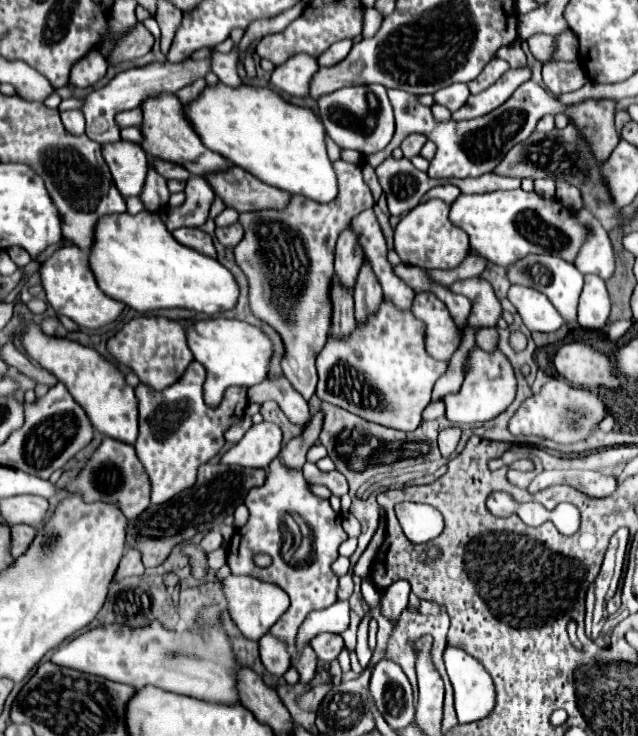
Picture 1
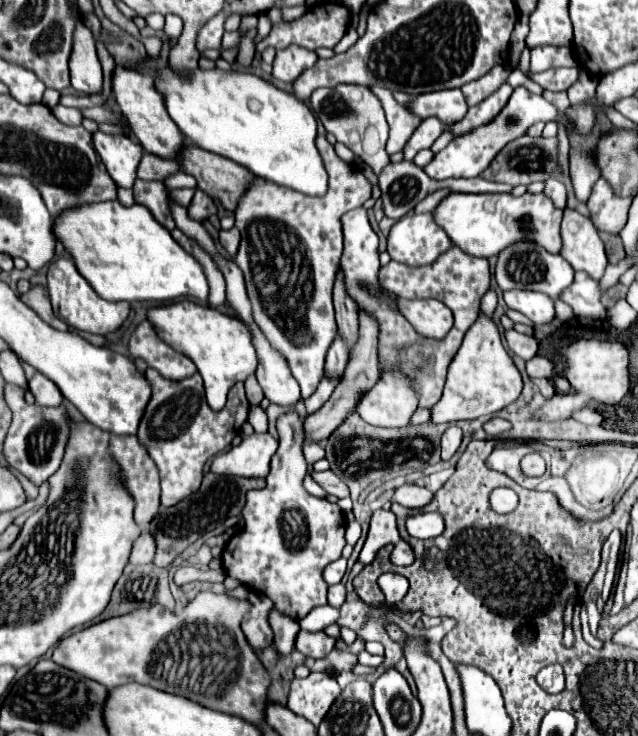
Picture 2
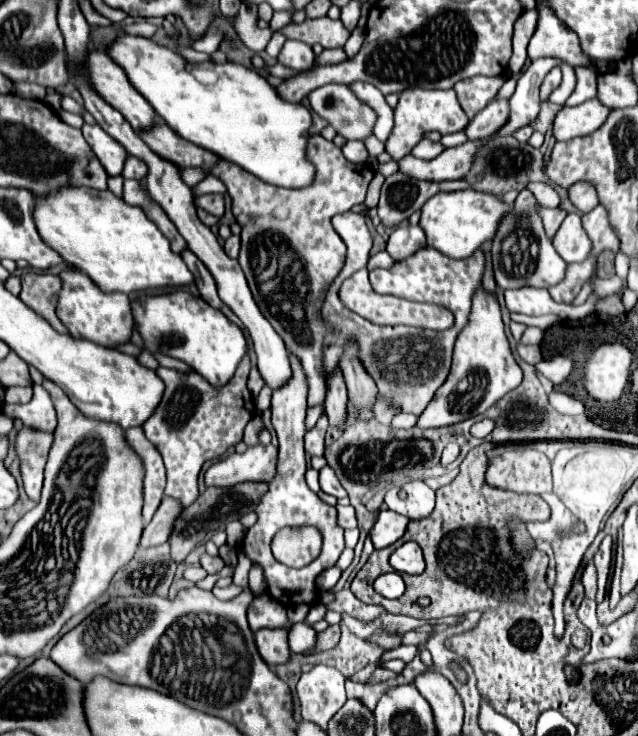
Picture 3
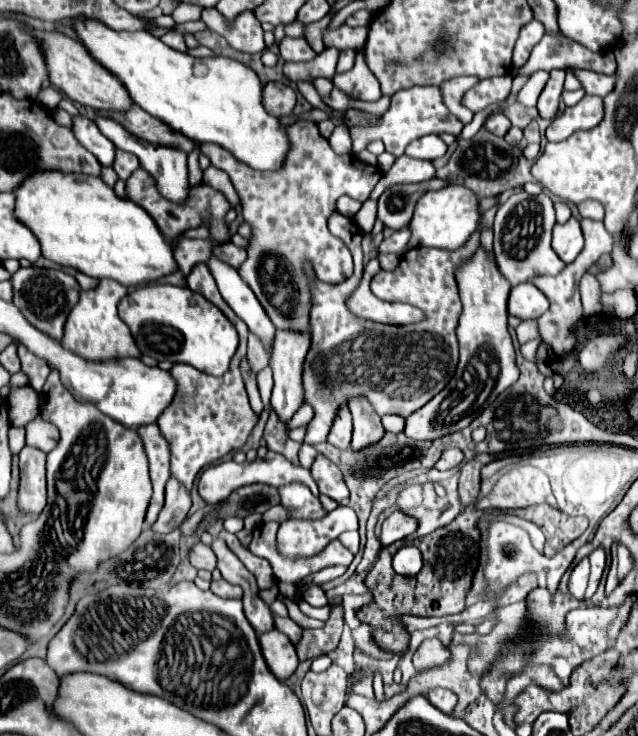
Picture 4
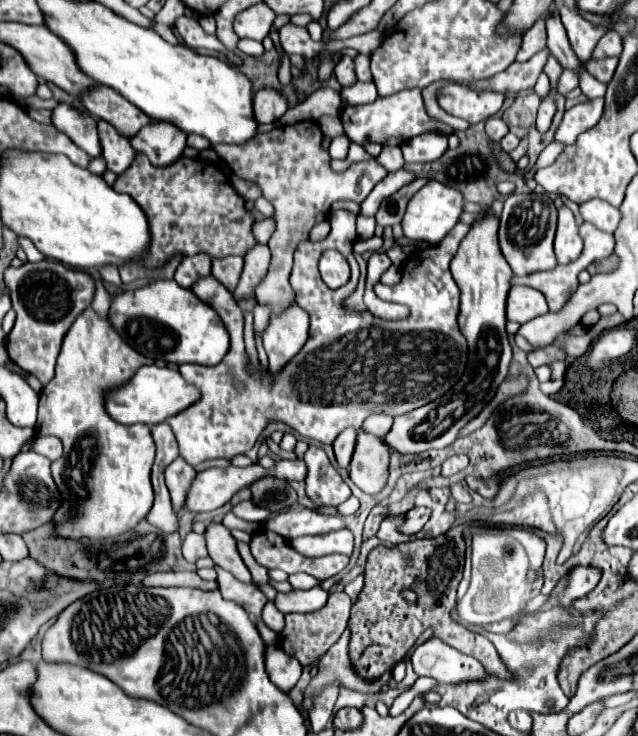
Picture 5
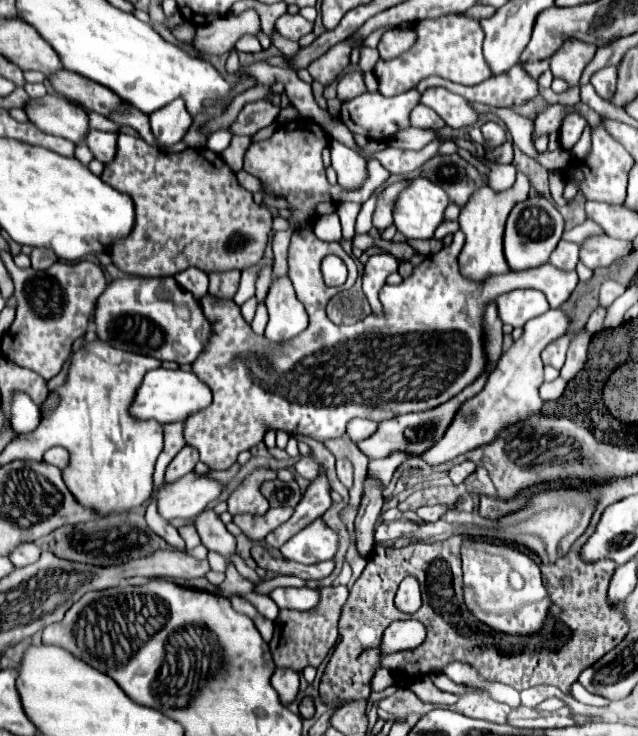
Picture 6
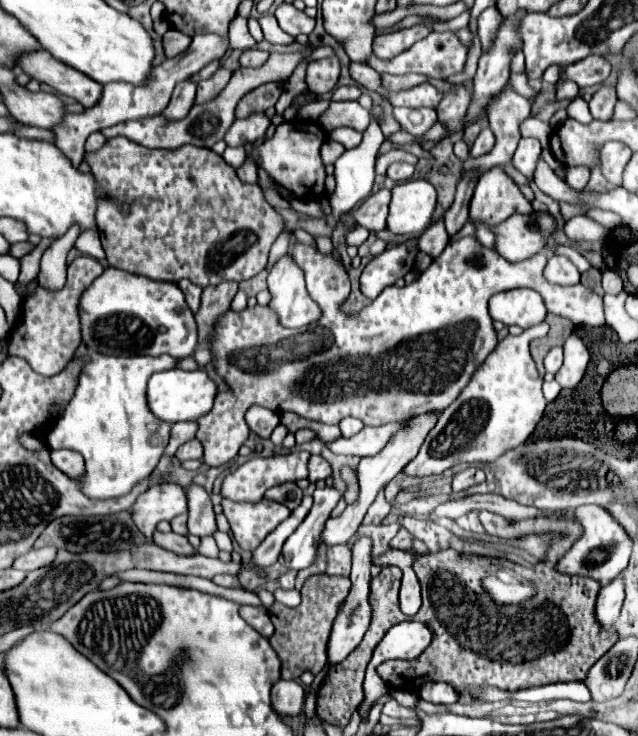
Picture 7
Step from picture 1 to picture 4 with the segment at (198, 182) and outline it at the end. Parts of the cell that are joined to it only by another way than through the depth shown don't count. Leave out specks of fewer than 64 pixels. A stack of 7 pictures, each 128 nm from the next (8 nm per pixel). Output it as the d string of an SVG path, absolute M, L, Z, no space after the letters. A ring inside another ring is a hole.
M138 168L132 172L132 176L126 180L126 194L132 202L136 202L138 206L142 206L156 222L156 226L160 228L160 232L165 234L166 242L172 242L176 238L178 233L185 232L190 229L200 228L202 224L208 226L210 230L210 238L224 244L224 242L230 242L232 234L228 230L228 224L226 224L226 212L230 210L230 202L226 200L226 196L208 186L208 184L198 184L198 186L190 186L188 188L188 198L184 204L176 204L163 196L160 196L158 188L156 188L156 180L144 170L144 168ZM164 225L164 226L163 226Z

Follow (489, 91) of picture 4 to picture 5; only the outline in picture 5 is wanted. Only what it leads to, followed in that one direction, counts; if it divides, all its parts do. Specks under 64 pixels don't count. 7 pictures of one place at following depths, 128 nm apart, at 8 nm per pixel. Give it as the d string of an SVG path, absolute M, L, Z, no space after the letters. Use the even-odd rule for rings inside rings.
M458 84L440 88L436 98L438 106L444 112L462 118L468 124L476 124L490 118L502 108L504 102L504 96L500 96L498 92L472 92Z

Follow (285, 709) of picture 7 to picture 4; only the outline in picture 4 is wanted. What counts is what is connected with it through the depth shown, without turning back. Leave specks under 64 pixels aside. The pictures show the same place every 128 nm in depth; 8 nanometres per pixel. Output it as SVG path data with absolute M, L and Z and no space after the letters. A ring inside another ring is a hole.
M272 629L266 634L260 634L260 646L262 646L262 654L266 658L270 672L280 682L288 680L296 672L298 656L296 656L294 644L288 640L288 636Z

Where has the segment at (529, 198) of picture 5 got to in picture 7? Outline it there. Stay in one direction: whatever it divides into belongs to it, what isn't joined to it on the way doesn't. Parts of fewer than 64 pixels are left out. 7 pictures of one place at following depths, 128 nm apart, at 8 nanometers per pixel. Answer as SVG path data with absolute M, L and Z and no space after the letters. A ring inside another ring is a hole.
M534 212L532 216L514 214L504 224L492 228L496 236L496 252L500 252L510 262L526 260L536 252L542 252L550 240L552 230L556 230L556 220L550 214Z

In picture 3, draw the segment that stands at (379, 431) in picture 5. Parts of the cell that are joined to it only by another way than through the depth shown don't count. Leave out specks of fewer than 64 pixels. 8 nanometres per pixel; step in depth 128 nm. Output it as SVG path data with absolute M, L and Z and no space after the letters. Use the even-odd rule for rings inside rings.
M396 414L390 422L392 428L412 428L416 426L416 416L414 414Z

